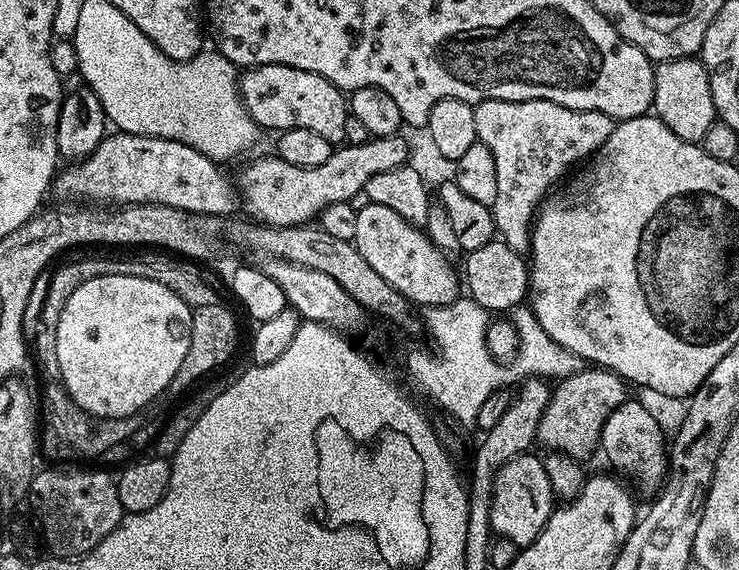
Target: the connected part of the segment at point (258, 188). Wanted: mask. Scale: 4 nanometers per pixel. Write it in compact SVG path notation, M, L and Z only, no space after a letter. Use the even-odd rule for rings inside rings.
M400 134L377 136L365 144L345 143L333 150L322 166L290 166L290 162L275 154L264 156L240 172L238 196L242 208L250 212L255 221L273 228L293 228L315 221L330 206L355 201L355 196L363 193L366 182L370 182L374 174L405 167L409 163L408 144L402 137Z

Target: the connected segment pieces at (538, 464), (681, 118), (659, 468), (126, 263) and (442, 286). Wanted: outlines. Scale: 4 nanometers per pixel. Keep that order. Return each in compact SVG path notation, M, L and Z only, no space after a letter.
M525 452L496 471L491 496L491 526L497 537L508 537L520 547L529 545L544 529L554 511L555 496L543 459Z
M689 58L687 60L662 60L655 65L654 98L651 111L678 138L691 144L703 141L706 130L718 119L714 98L710 94L710 78L703 60Z
M629 398L626 403L619 404L610 418L606 418L600 435L599 451L602 456L604 452L605 458L617 468L615 471L631 481L634 488L636 483L637 493L645 492L648 498L652 498L664 484L664 478L668 474L666 436L664 440L664 432L660 429L655 414L646 405L639 404L636 398Z
M92 256L89 260L72 260L64 264L52 277L49 275L48 289L44 292L44 305L40 308L40 324L44 333L36 340L36 356L40 359L40 376L44 379L44 401L38 404L38 448L52 460L92 460L99 454L100 448L112 448L127 437L134 436L134 426L131 416L120 420L111 420L101 416L92 416L82 406L78 406L70 398L64 388L64 380L60 377L58 354L56 353L56 327L58 318L62 318L62 310L66 310L66 302L70 302L70 294L82 286L90 278L109 276L110 274L126 274L134 278L150 278L150 282L162 282L162 286L174 290L178 298L182 298L194 308L210 306L217 303L217 289L211 288L204 281L200 272L187 275L179 270L178 263L167 264L164 260L99 260Z
M365 203L363 207L364 209L361 207L356 213L356 225L352 240L358 254L362 254L362 258L366 258L368 265L379 276L386 278L386 282L390 282L390 286L394 286L394 290L398 290L413 305L424 304L423 307L429 309L454 303L462 292L461 277L454 264L448 261L431 241L425 229L406 222L406 218L402 218L402 214L394 214L394 210L389 210L386 206Z

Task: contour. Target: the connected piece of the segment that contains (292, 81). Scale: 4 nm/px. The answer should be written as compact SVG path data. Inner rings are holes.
M271 64L247 69L239 77L239 81L240 96L244 100L246 110L261 129L314 130L314 134L322 134L322 138L326 138L333 146L339 145L344 140L350 104L345 93L326 78L310 74L310 70Z

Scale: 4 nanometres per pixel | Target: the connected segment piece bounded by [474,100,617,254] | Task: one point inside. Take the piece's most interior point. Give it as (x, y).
(535, 143)

